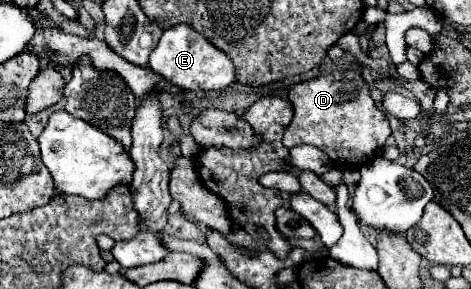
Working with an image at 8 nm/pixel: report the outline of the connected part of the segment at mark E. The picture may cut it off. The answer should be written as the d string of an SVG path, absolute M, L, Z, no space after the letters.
M178 24L162 32L158 46L150 54L150 68L178 88L204 92L224 90L234 82L236 76L232 60L220 48L214 48L200 32L196 32L188 24Z

